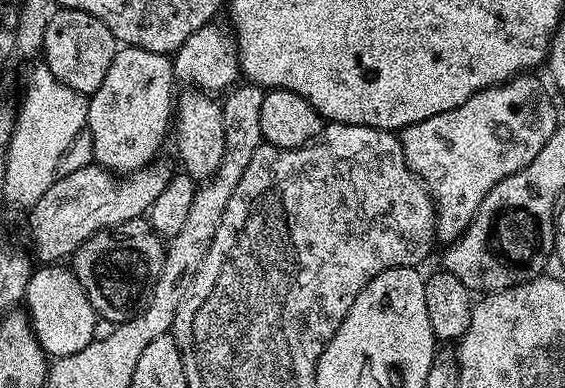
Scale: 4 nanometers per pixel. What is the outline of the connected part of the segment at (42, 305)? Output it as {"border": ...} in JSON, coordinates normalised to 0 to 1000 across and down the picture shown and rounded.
{"border":[[[104,678],[67,686],[48,732],[42,778],[62,866],[88,918],[135,912],[168,876],[173,807],[120,686]]]}

